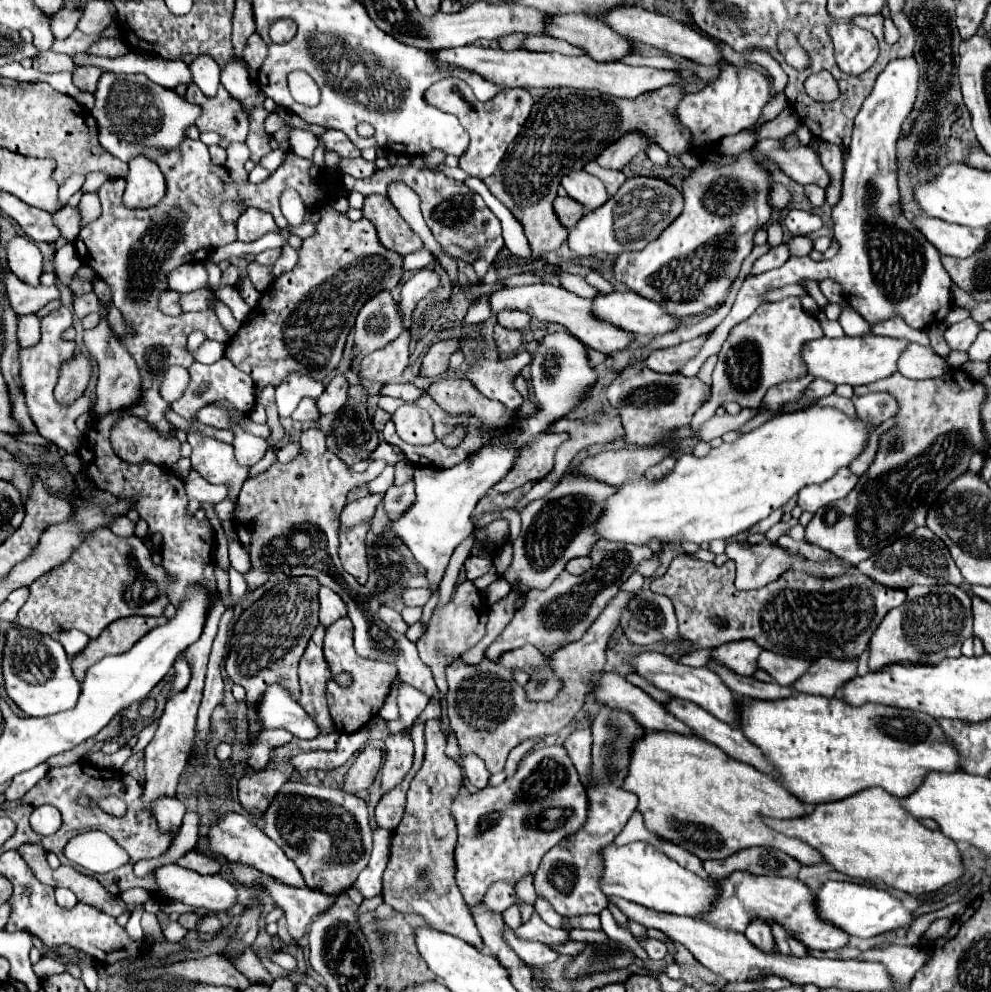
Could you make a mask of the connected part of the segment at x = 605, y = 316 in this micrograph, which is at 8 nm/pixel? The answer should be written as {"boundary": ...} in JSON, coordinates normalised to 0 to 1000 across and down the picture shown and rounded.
{"boundary":[[[637,293],[602,295],[596,303],[600,322],[627,330],[633,336],[661,340],[683,330],[683,324],[663,305]]]}

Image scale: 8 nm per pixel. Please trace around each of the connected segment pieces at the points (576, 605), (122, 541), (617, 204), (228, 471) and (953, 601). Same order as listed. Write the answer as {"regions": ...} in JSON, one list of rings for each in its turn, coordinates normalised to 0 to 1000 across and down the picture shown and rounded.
{"regions":[[[[602,545],[594,557],[596,561],[596,574],[586,580],[576,580],[568,576],[556,592],[550,596],[532,596],[530,608],[522,614],[516,628],[510,632],[510,636],[504,640],[495,652],[491,652],[489,662],[495,666],[502,666],[502,662],[510,656],[528,652],[528,650],[540,650],[544,654],[556,654],[556,652],[570,652],[572,648],[578,648],[590,640],[594,630],[598,630],[600,622],[606,620],[606,616],[613,612],[615,604],[627,596],[627,590],[635,584],[635,580],[641,576],[641,572],[659,561],[659,555],[655,551],[643,551],[635,547],[613,547]]],[[[98,531],[94,539],[86,539],[86,547],[82,547],[82,551],[78,551],[78,555],[74,555],[74,559],[66,568],[58,570],[53,576],[47,576],[45,580],[41,580],[41,584],[29,590],[31,600],[27,604],[27,610],[21,612],[17,628],[21,632],[33,632],[47,640],[62,638],[68,634],[80,634],[92,644],[98,644],[98,640],[102,640],[102,636],[118,624],[130,620],[164,620],[166,612],[171,610],[169,592],[171,578],[164,570],[154,568],[150,553],[140,541],[120,541],[108,531]]],[[[635,178],[613,205],[586,219],[582,229],[574,233],[572,247],[584,259],[608,259],[649,251],[687,217],[689,205],[687,193],[669,180]]],[[[191,436],[189,445],[195,451],[195,473],[207,485],[215,489],[227,489],[231,495],[229,503],[239,503],[243,489],[251,481],[253,471],[243,471],[239,467],[239,461],[235,459],[235,449],[207,441],[203,436]]],[[[921,590],[915,594],[915,606],[897,616],[881,644],[877,648],[879,662],[877,662],[877,676],[887,676],[897,668],[948,668],[956,662],[970,662],[970,650],[976,642],[982,640],[982,620],[980,620],[980,602],[972,592],[950,592],[950,598],[941,598],[933,590]]]]}

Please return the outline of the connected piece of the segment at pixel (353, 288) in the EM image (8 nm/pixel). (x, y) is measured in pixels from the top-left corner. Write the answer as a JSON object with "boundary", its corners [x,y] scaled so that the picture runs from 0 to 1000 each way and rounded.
{"boundary":[[[328,207],[324,211],[324,221],[320,225],[318,235],[322,237],[306,241],[298,271],[282,277],[269,289],[269,293],[263,297],[261,307],[251,316],[251,324],[247,324],[239,340],[229,346],[227,360],[233,362],[239,372],[251,376],[255,384],[263,390],[282,388],[294,376],[304,376],[326,384],[336,372],[340,372],[346,358],[348,342],[364,309],[376,297],[399,291],[405,279],[409,277],[407,257],[384,249],[384,243],[380,243],[380,231],[372,225],[372,221],[354,223],[342,213],[338,213],[334,207]]]}

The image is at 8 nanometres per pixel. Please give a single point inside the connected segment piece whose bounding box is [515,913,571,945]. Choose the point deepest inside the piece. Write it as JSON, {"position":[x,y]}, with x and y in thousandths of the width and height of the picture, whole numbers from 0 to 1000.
{"position":[540,936]}

